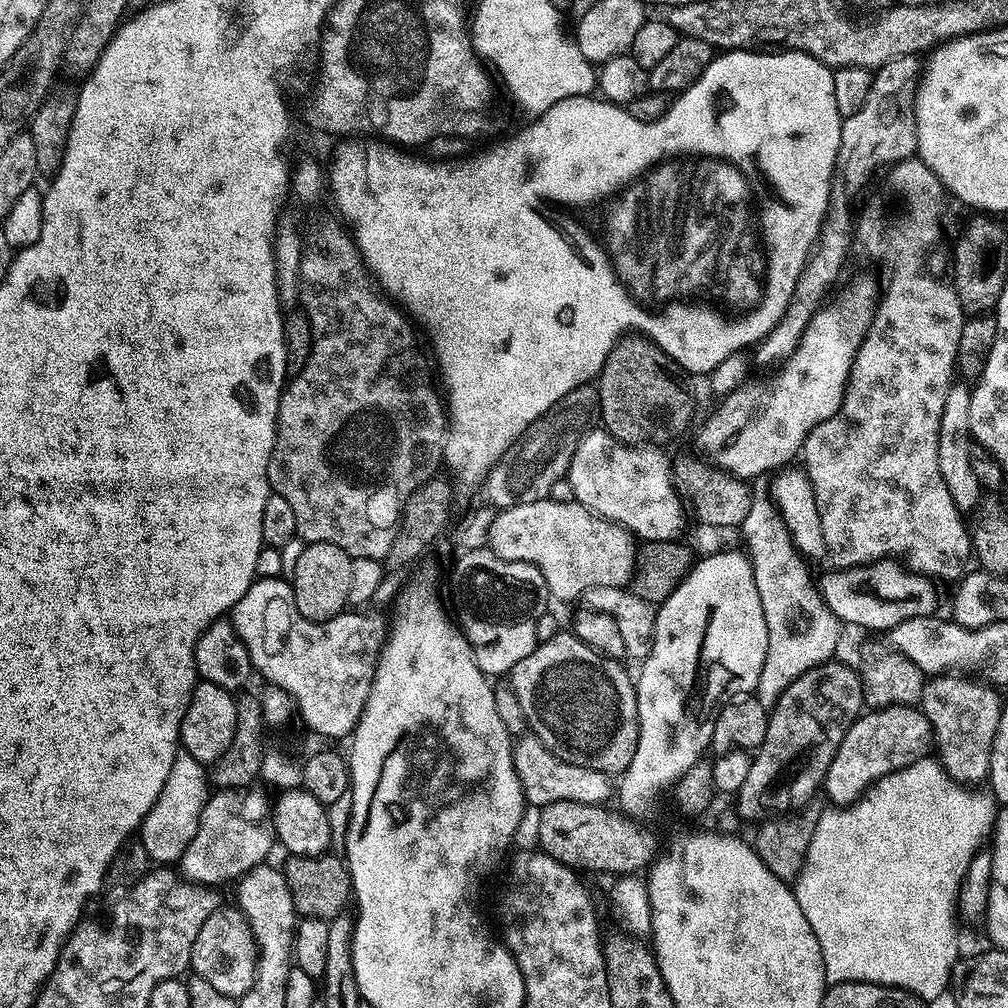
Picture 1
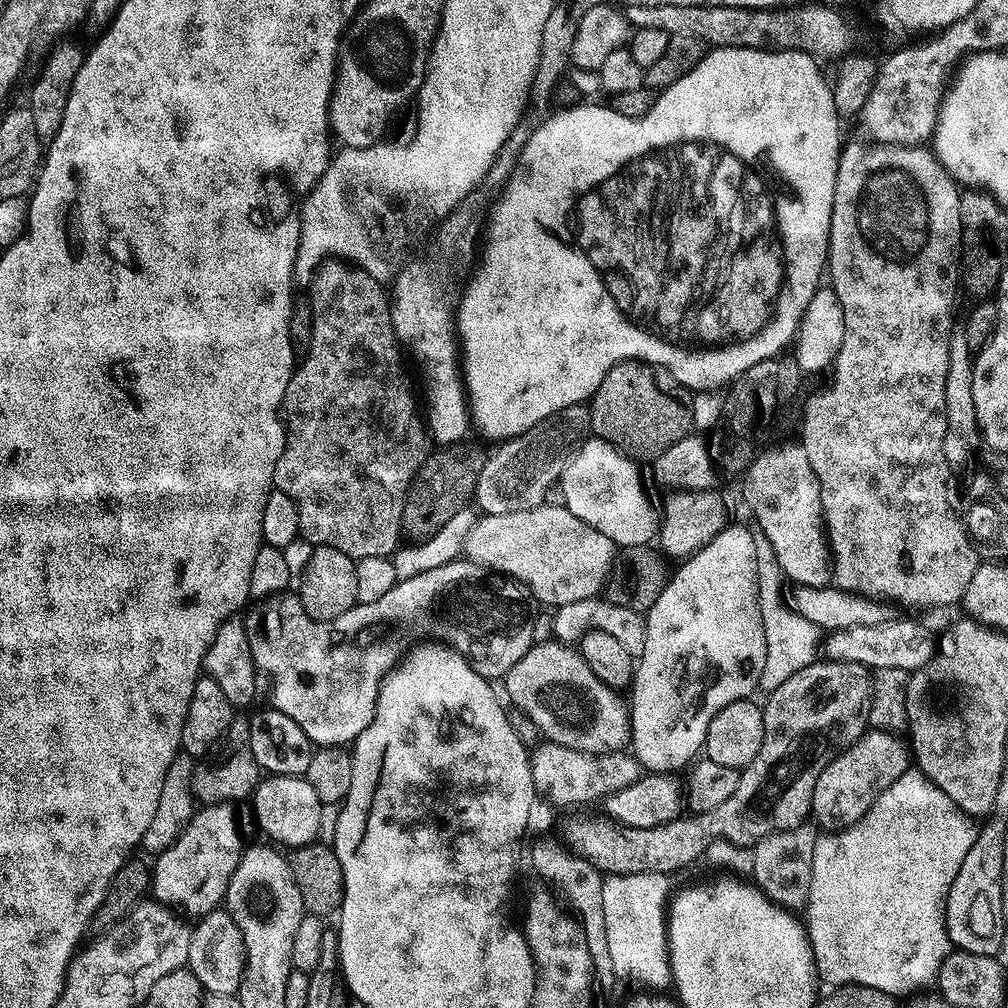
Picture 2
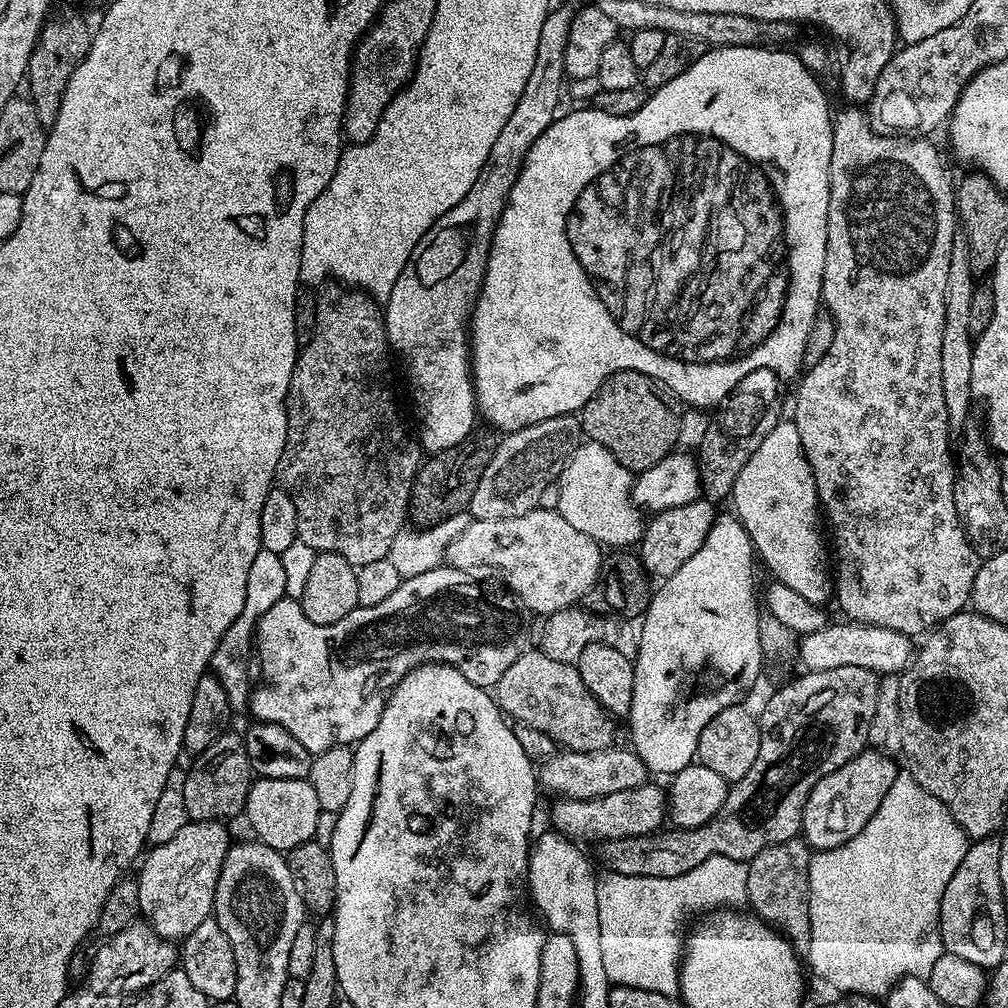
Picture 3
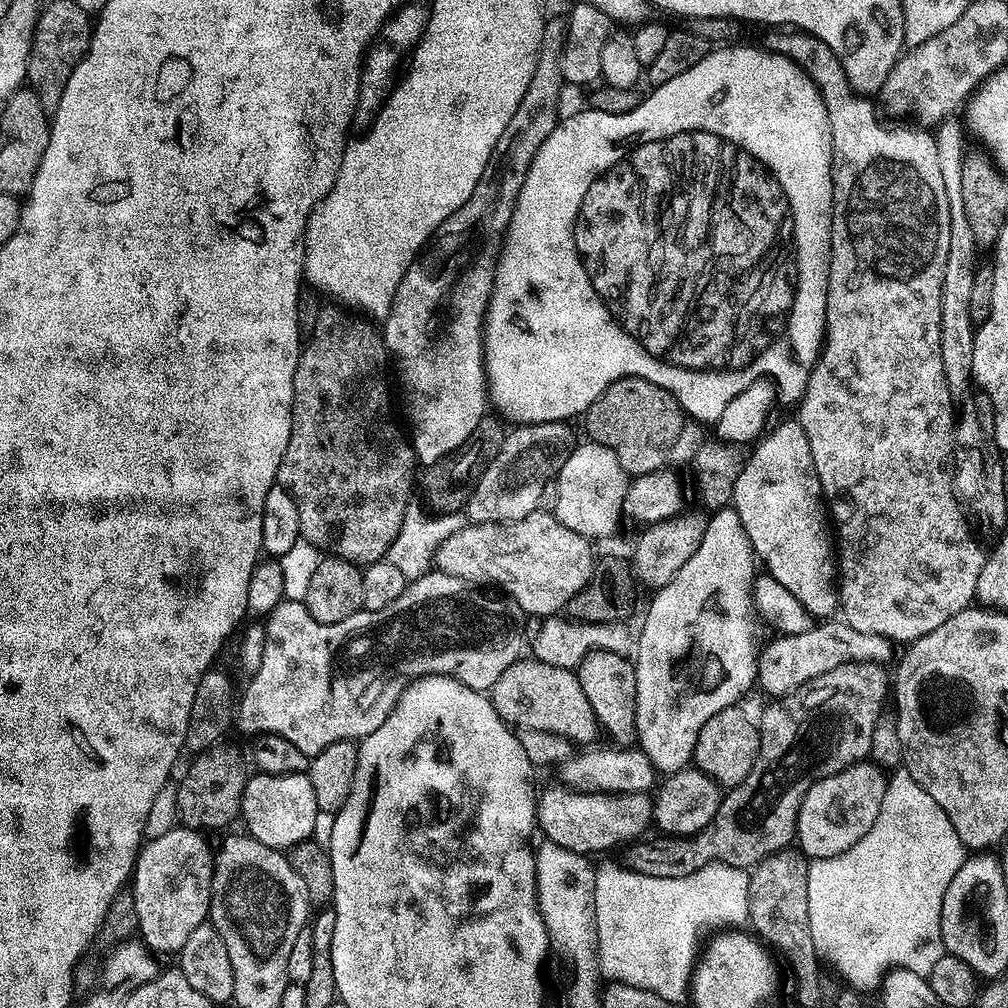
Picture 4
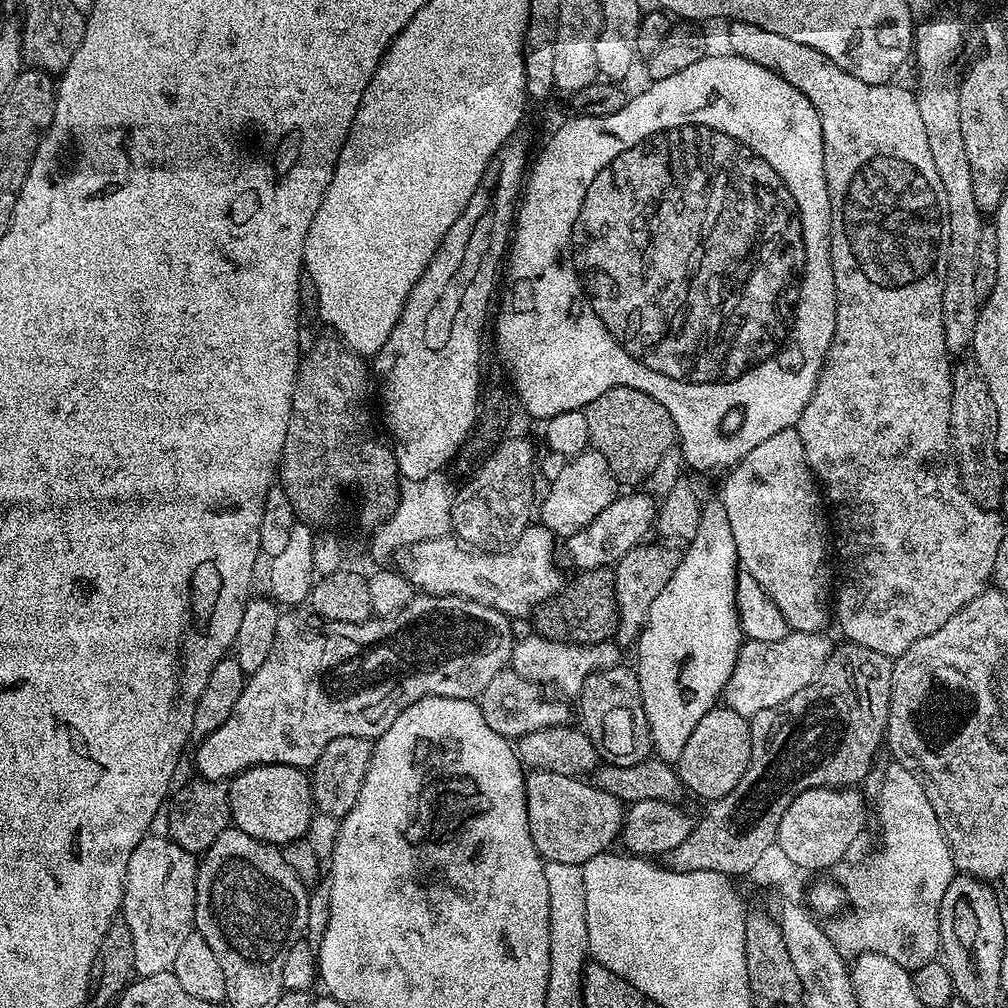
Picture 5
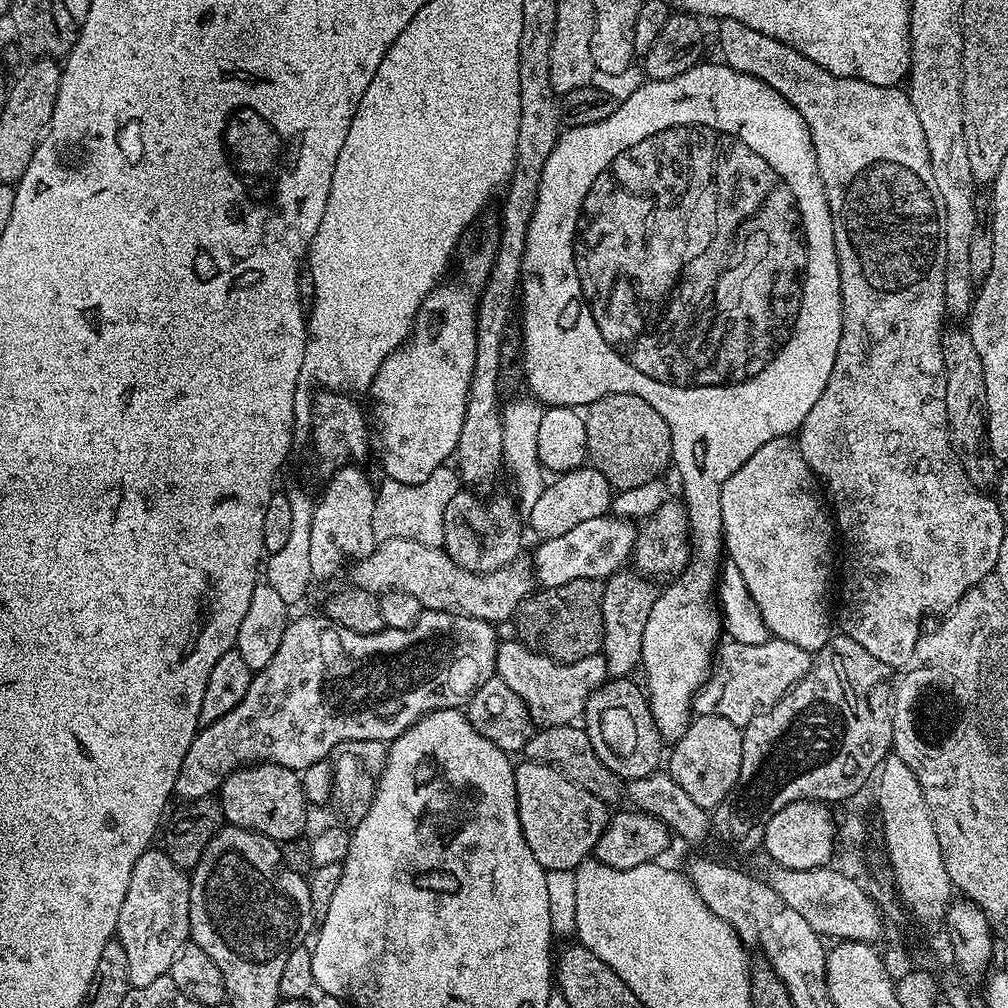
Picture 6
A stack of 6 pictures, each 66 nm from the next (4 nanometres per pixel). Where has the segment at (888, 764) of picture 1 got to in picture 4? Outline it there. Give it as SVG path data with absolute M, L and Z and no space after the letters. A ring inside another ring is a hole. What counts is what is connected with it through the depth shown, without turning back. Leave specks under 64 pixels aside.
M861 762L830 778L822 778L806 790L796 819L795 843L809 861L834 858L854 842L858 842L874 826L878 810L882 810L882 798L888 785L885 773L871 762Z

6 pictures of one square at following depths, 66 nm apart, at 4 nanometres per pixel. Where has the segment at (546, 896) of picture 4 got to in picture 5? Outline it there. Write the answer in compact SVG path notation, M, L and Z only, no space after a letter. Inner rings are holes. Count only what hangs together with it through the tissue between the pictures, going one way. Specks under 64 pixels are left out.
M546 862L546 882L549 887L550 974L556 984L566 984L572 992L580 992L583 966L588 956L587 922L583 900L582 869L572 863Z

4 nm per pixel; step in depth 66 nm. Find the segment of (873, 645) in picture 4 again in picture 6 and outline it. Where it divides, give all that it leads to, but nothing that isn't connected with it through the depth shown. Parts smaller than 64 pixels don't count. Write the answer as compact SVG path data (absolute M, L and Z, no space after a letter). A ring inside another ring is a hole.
M769 638L758 646L721 643L707 680L692 700L692 711L696 716L726 718L742 730L755 716L774 707L809 672L813 663L813 653L785 640Z

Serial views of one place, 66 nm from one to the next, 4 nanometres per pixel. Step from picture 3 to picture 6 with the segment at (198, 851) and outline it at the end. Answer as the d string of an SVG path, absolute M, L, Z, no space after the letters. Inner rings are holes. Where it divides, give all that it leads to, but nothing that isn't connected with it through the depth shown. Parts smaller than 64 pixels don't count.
M163 850L144 852L134 862L134 874L130 878L130 886L126 890L126 902L122 902L122 910L118 914L115 939L119 940L127 955L129 982L131 987L150 986L154 978L169 975L174 954L178 948L190 940L190 886L189 873L168 857Z

